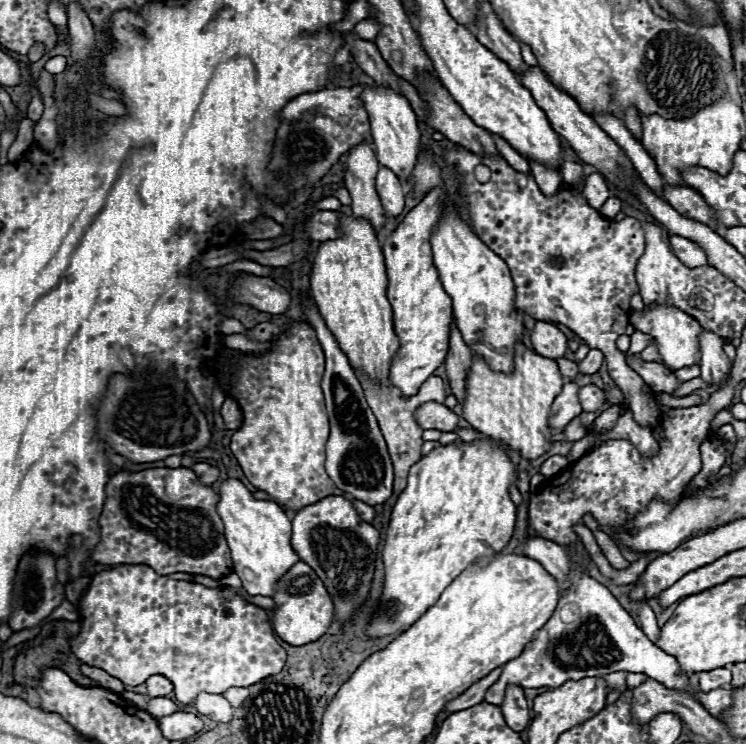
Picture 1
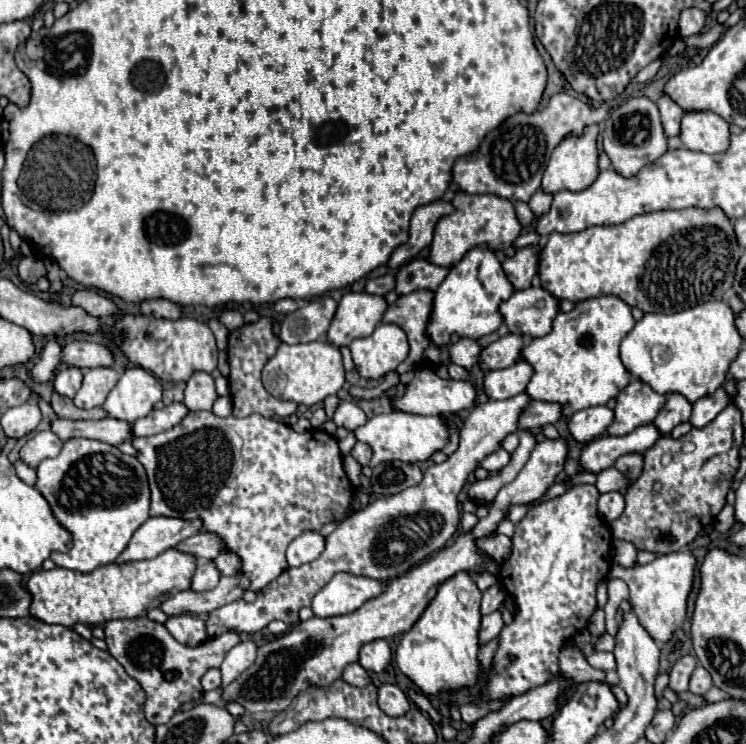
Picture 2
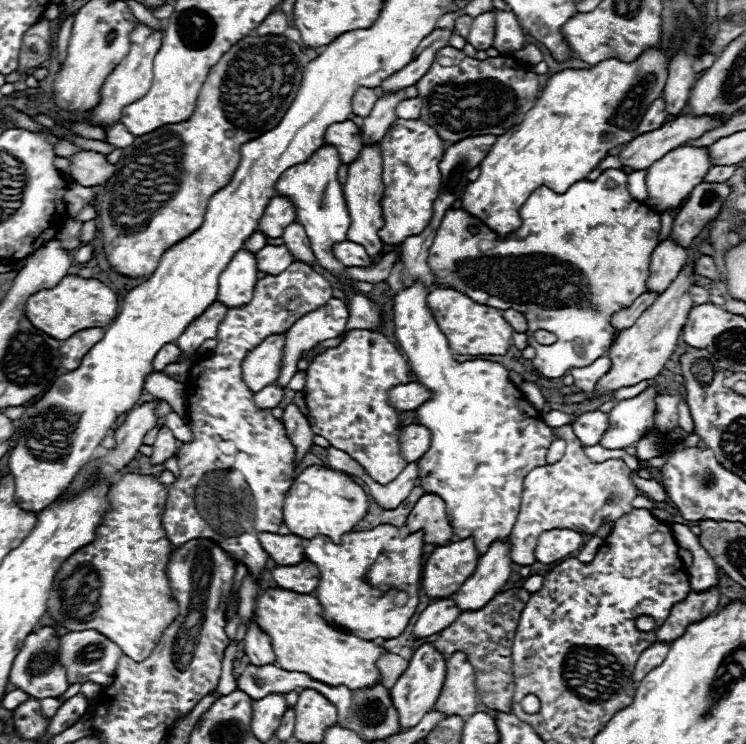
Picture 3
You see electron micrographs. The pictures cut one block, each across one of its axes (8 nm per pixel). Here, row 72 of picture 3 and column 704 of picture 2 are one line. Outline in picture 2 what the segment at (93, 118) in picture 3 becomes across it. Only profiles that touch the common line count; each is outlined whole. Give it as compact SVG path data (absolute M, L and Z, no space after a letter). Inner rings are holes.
M684 110L680 124L680 140L688 150L718 154L726 150L728 138L728 122L718 114Z

